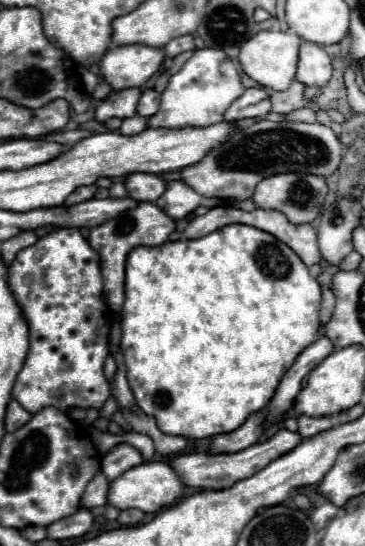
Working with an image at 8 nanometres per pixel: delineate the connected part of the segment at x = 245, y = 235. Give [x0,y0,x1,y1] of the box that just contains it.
[122,225,320,439]

